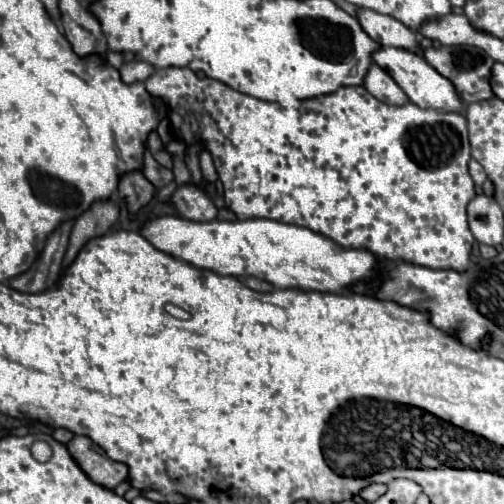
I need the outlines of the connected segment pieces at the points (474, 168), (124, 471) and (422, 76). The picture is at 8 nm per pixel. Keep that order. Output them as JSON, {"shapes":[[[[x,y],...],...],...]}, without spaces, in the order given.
{"shapes":[[[[471,159],[471,161],[469,161],[469,173],[471,173],[471,177],[473,177],[475,185],[483,185],[483,181],[487,179],[487,175],[485,175],[483,167],[481,167],[475,159]]],[[[85,435],[73,437],[67,443],[67,449],[79,463],[79,467],[89,475],[89,479],[93,479],[99,485],[113,489],[129,475],[129,467],[125,463],[109,459],[105,451]]],[[[381,47],[371,57],[383,71],[387,71],[393,77],[393,81],[405,91],[409,101],[415,103],[417,107],[423,107],[423,109],[449,109],[449,111],[461,109],[463,103],[457,97],[453,83],[449,83],[449,79],[439,75],[421,55],[405,51],[405,49],[397,49],[397,47]]]]}

